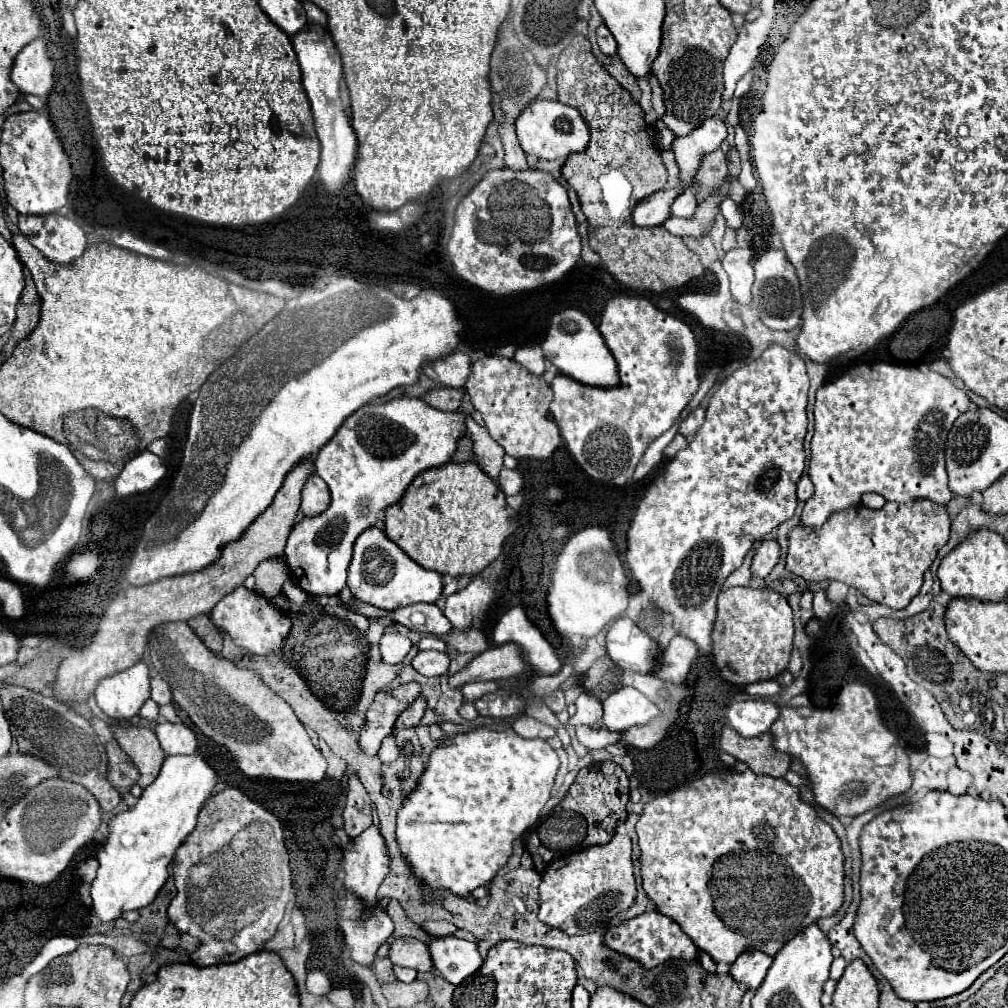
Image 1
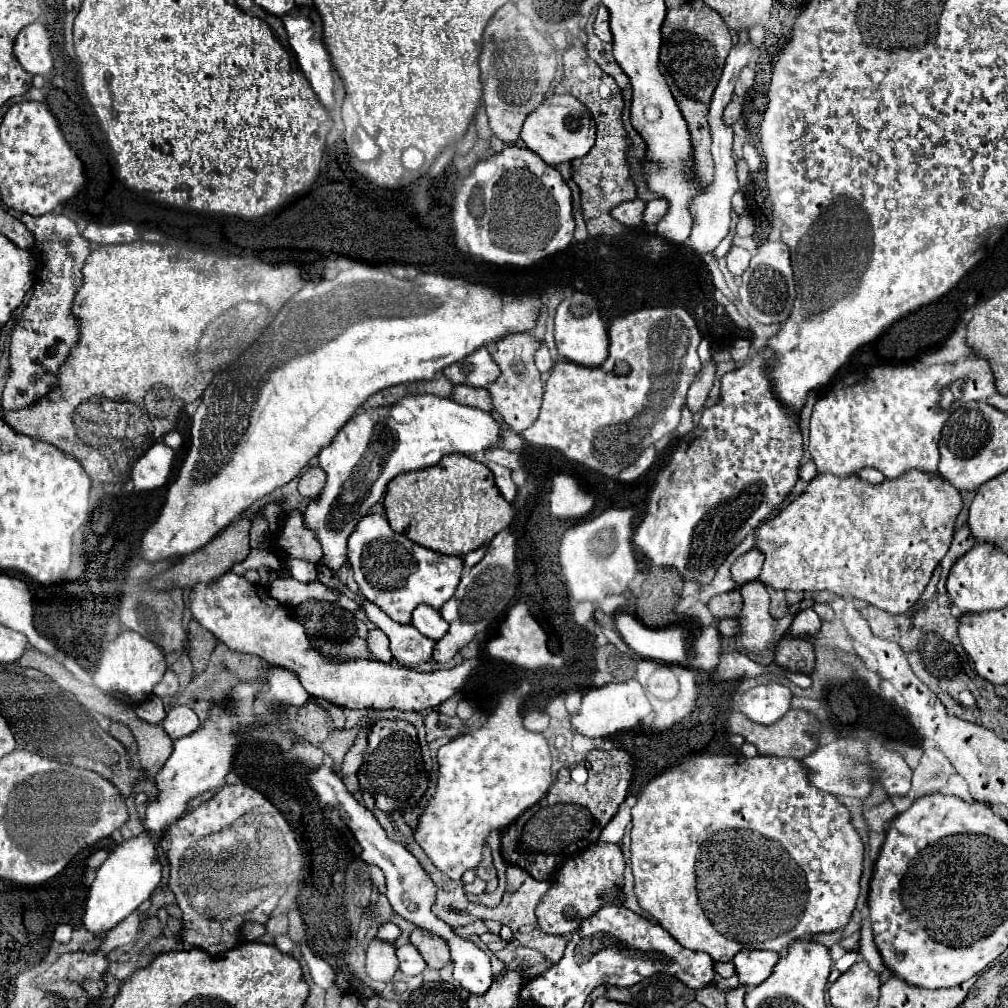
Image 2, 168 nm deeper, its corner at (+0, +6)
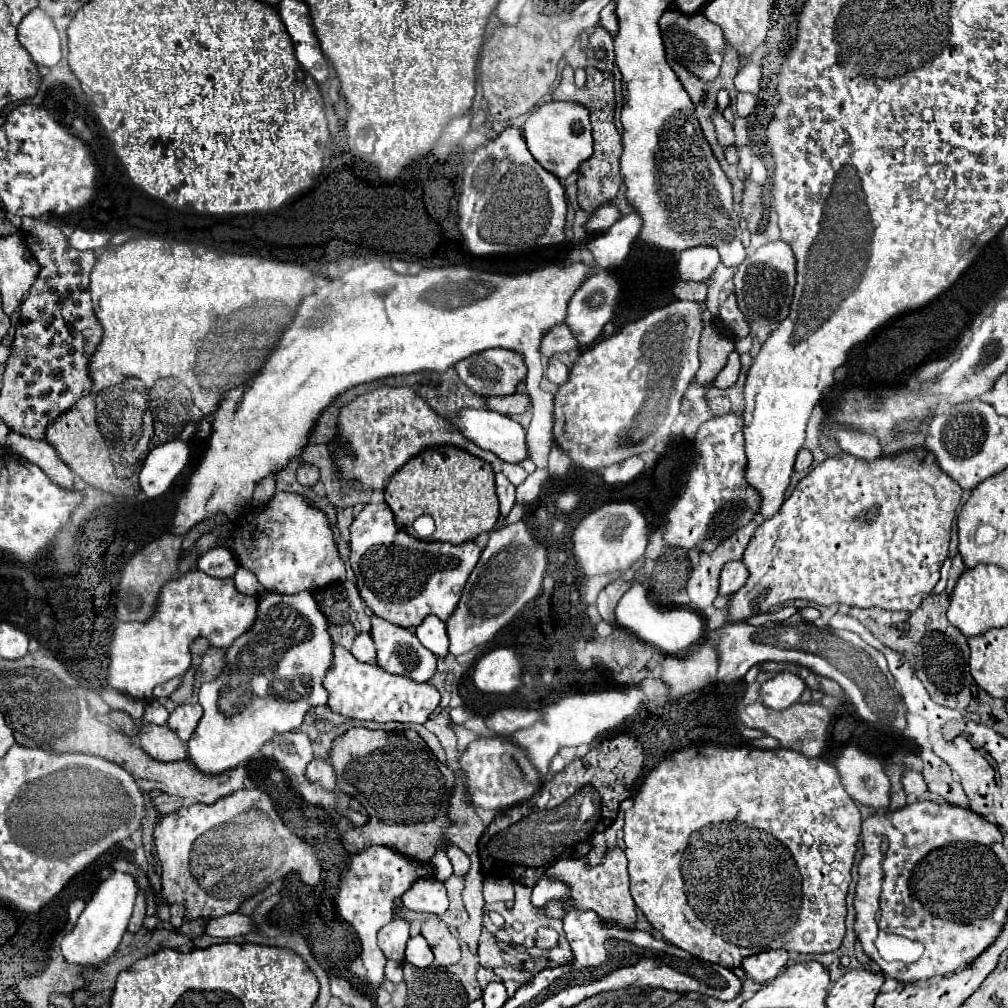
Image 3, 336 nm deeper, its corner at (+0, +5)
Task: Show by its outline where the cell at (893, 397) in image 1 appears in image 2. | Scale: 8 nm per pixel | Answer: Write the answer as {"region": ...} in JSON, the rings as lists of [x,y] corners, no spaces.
{"region":[[[974,353],[966,355],[964,359],[956,361],[956,363],[942,363],[942,365],[932,365],[932,367],[920,367],[920,365],[898,365],[898,367],[892,367],[892,365],[880,365],[880,367],[874,367],[870,369],[870,377],[866,375],[850,375],[842,381],[836,381],[832,385],[826,387],[824,393],[818,395],[818,401],[816,401],[816,407],[814,407],[814,413],[812,413],[812,419],[810,419],[810,453],[812,453],[812,461],[816,463],[818,467],[818,473],[834,473],[838,477],[846,477],[846,475],[856,475],[862,467],[876,467],[878,471],[884,473],[886,479],[894,479],[894,477],[900,477],[904,471],[910,471],[910,469],[920,469],[920,471],[926,471],[926,473],[936,473],[936,467],[938,467],[938,439],[940,439],[940,431],[942,431],[942,425],[946,423],[948,415],[958,409],[960,405],[968,403],[968,401],[984,401],[988,397],[992,397],[996,393],[996,385],[994,385],[994,373],[990,369],[990,363],[986,361],[986,357],[978,357]]]}

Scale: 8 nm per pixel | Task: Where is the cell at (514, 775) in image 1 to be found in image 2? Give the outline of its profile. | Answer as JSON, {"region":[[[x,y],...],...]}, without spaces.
{"region":[[[496,681],[496,685],[500,689],[498,691],[500,705],[488,717],[488,721],[480,729],[458,735],[456,739],[440,747],[438,751],[440,775],[438,775],[436,795],[432,797],[426,811],[422,813],[420,825],[414,831],[416,843],[424,849],[430,861],[450,879],[460,879],[466,869],[474,869],[482,861],[482,847],[488,839],[488,833],[510,825],[522,811],[536,805],[552,785],[552,773],[550,773],[552,757],[550,757],[548,741],[544,739],[542,733],[524,729],[518,711],[520,703],[530,693],[530,683],[522,681],[518,687],[506,687],[500,681]]]}

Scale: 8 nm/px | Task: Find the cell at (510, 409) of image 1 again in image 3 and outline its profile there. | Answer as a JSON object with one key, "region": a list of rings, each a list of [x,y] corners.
{"region":[[[566,324],[554,326],[554,330],[550,330],[540,342],[540,354],[544,354],[544,356],[554,356],[556,352],[570,352],[576,348],[578,348],[578,344]]]}

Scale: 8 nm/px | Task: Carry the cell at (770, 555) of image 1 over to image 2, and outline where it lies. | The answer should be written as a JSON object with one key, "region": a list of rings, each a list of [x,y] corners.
{"region":[[[750,549],[748,553],[744,553],[732,563],[730,573],[736,585],[744,585],[754,581],[760,569],[762,569],[762,553],[758,553],[758,549]]]}

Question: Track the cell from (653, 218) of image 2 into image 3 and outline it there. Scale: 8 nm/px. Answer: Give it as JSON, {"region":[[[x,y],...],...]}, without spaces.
{"region":[[[632,212],[616,222],[612,228],[608,228],[604,234],[588,242],[588,250],[602,268],[616,268],[626,260],[632,242],[638,238],[640,230],[642,218]]]}

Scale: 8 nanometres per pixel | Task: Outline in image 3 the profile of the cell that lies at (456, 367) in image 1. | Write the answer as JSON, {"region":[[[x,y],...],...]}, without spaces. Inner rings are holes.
{"region":[[[506,348],[478,352],[464,358],[454,368],[460,380],[478,396],[514,394],[516,384],[526,378],[526,364],[522,356]],[[494,388],[496,392],[492,392]]]}

